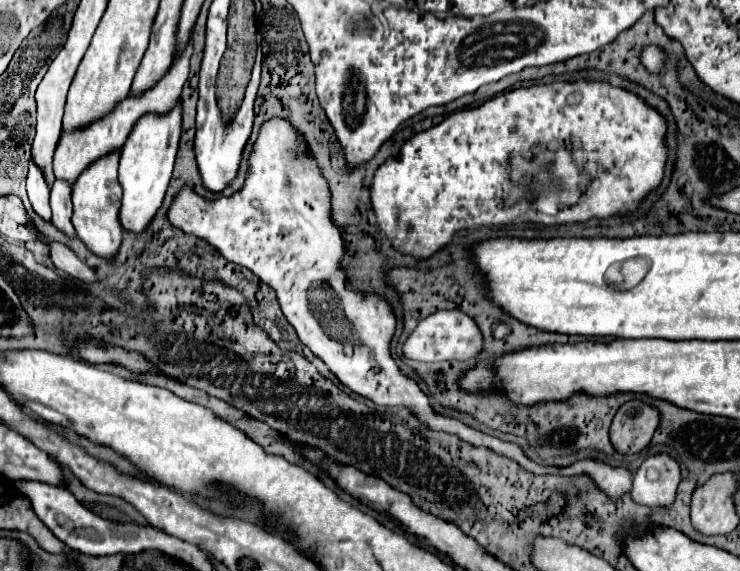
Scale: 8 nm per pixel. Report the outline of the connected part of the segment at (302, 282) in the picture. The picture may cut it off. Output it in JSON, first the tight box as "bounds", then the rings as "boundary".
{"bounds":[168,118,632,500],"boundary":[[[272,118],[268,120],[262,130],[260,136],[254,144],[252,156],[250,156],[250,172],[248,172],[248,180],[244,184],[244,188],[240,192],[236,192],[234,196],[218,196],[214,202],[208,202],[204,198],[200,198],[196,192],[192,192],[190,188],[184,188],[184,192],[180,192],[174,200],[174,204],[168,210],[168,220],[172,226],[184,230],[186,234],[194,234],[198,238],[204,238],[206,242],[210,242],[226,260],[246,266],[248,270],[252,270],[262,282],[266,282],[270,288],[276,290],[282,314],[286,316],[286,320],[294,326],[300,342],[304,346],[308,346],[312,350],[314,356],[318,356],[328,370],[344,384],[348,386],[354,394],[372,400],[376,406],[384,406],[384,408],[406,408],[410,414],[414,414],[424,426],[428,426],[428,430],[438,430],[438,432],[448,432],[458,436],[460,440],[472,444],[472,446],[484,446],[500,456],[506,456],[510,460],[514,460],[522,470],[540,476],[540,474],[558,474],[558,476],[588,476],[594,480],[596,488],[600,492],[604,492],[610,500],[618,500],[622,498],[626,492],[630,492],[632,486],[632,472],[624,470],[624,468],[612,468],[606,466],[598,460],[582,460],[576,462],[568,468],[546,468],[540,466],[532,460],[528,460],[524,456],[524,452],[510,442],[502,442],[494,436],[486,436],[482,432],[476,432],[472,428],[468,428],[466,424],[462,424],[460,420],[454,418],[446,418],[436,414],[430,404],[428,404],[428,396],[422,394],[422,390],[418,388],[418,384],[404,376],[394,358],[390,356],[390,340],[392,334],[396,330],[396,318],[388,306],[388,302],[384,298],[378,296],[364,296],[360,292],[350,292],[344,288],[344,274],[340,270],[340,258],[344,256],[344,240],[342,240],[342,232],[338,226],[334,226],[334,222],[330,220],[330,190],[328,190],[328,182],[322,176],[316,160],[310,156],[310,150],[304,142],[304,138],[300,138],[294,130],[288,132],[292,126],[286,120],[280,118]]]}

